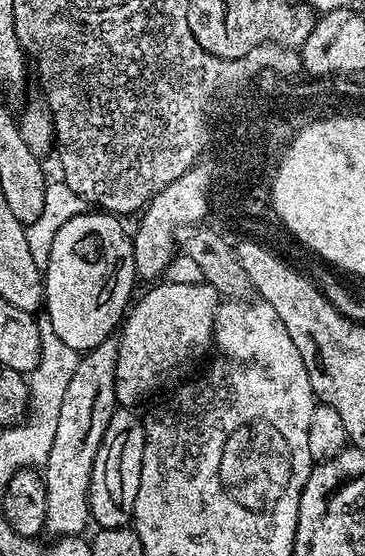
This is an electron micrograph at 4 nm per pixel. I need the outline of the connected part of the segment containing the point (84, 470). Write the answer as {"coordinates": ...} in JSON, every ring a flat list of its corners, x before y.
{"coordinates":[[114,335,103,339,96,348,85,350,78,358,76,371,64,394,51,453,44,466,48,499,45,532,54,533,50,535,55,538,85,534,86,524,91,524,90,480,92,467,96,463,96,451,100,451,104,431,108,431,108,419,112,419,116,408,114,379,117,354,118,338]]}

